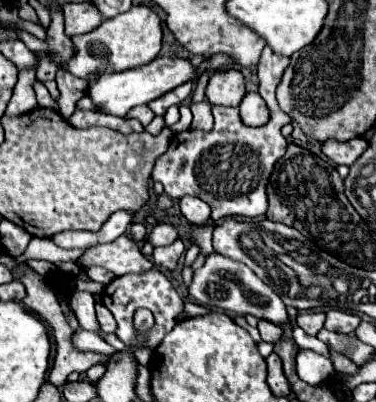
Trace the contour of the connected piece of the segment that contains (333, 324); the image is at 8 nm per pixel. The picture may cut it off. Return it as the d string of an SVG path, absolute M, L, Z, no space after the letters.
M330 309L326 313L326 323L324 327L328 331L338 331L338 333L352 333L358 325L360 325L360 317L358 315L352 315L352 313L346 313L346 311L340 311L340 309Z

